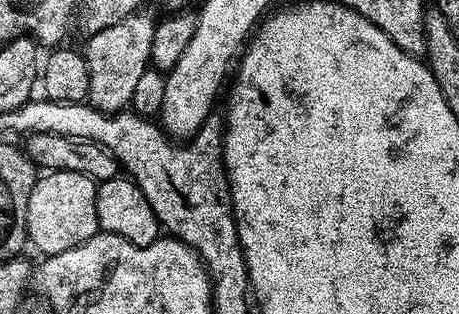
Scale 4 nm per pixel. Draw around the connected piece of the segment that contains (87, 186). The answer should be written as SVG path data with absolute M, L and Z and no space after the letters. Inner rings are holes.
M47 171L36 180L29 195L27 208L27 239L40 249L40 254L50 255L69 251L93 234L100 232L95 202L95 178L77 171Z

